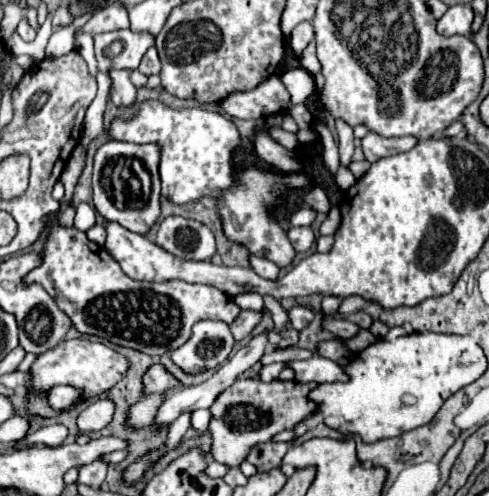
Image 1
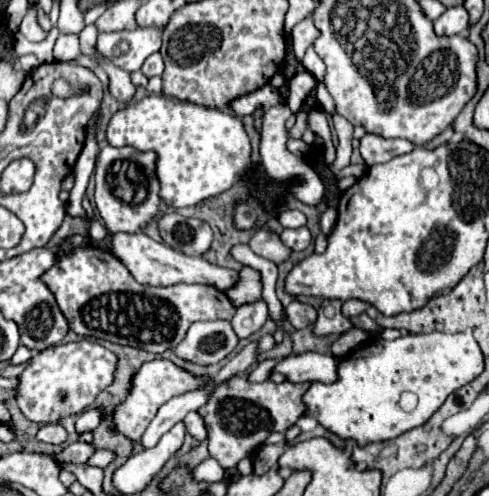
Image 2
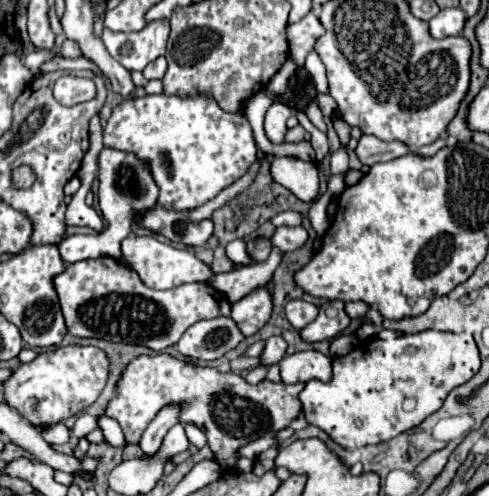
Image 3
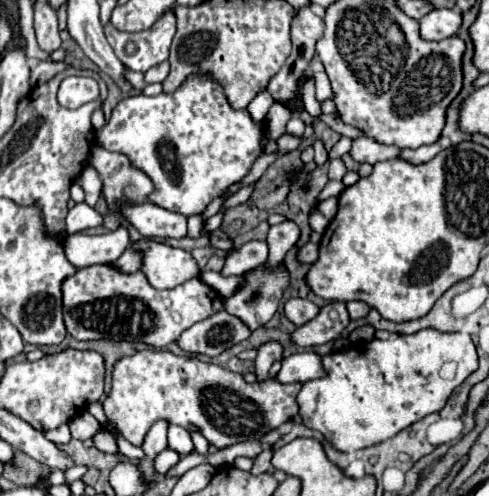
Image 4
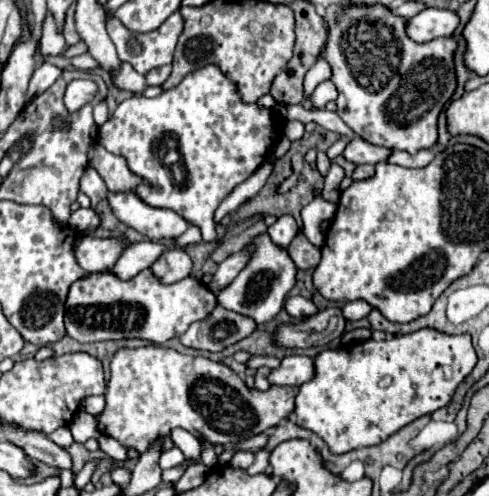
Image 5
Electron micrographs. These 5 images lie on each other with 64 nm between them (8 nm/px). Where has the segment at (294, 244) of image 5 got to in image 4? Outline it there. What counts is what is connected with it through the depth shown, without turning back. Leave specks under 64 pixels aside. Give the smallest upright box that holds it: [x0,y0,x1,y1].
[296,242,318,264]

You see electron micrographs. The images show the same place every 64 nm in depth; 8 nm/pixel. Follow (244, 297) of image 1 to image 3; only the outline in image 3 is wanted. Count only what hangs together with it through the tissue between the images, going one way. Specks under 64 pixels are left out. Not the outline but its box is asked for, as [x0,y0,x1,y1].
[208,262,276,302]

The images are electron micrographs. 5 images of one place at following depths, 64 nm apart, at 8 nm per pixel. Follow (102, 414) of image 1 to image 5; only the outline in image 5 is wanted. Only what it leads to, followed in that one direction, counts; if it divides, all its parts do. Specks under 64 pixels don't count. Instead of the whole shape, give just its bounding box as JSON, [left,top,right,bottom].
[68,410,100,442]

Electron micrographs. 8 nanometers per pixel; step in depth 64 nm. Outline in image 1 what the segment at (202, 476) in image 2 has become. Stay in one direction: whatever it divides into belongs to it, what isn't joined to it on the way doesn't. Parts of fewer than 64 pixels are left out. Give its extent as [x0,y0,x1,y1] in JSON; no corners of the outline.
[204,460,228,478]

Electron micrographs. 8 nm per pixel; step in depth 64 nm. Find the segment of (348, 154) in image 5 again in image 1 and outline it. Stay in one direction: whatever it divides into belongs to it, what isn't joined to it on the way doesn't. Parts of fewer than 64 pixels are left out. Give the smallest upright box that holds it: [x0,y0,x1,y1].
[362,132,418,162]

